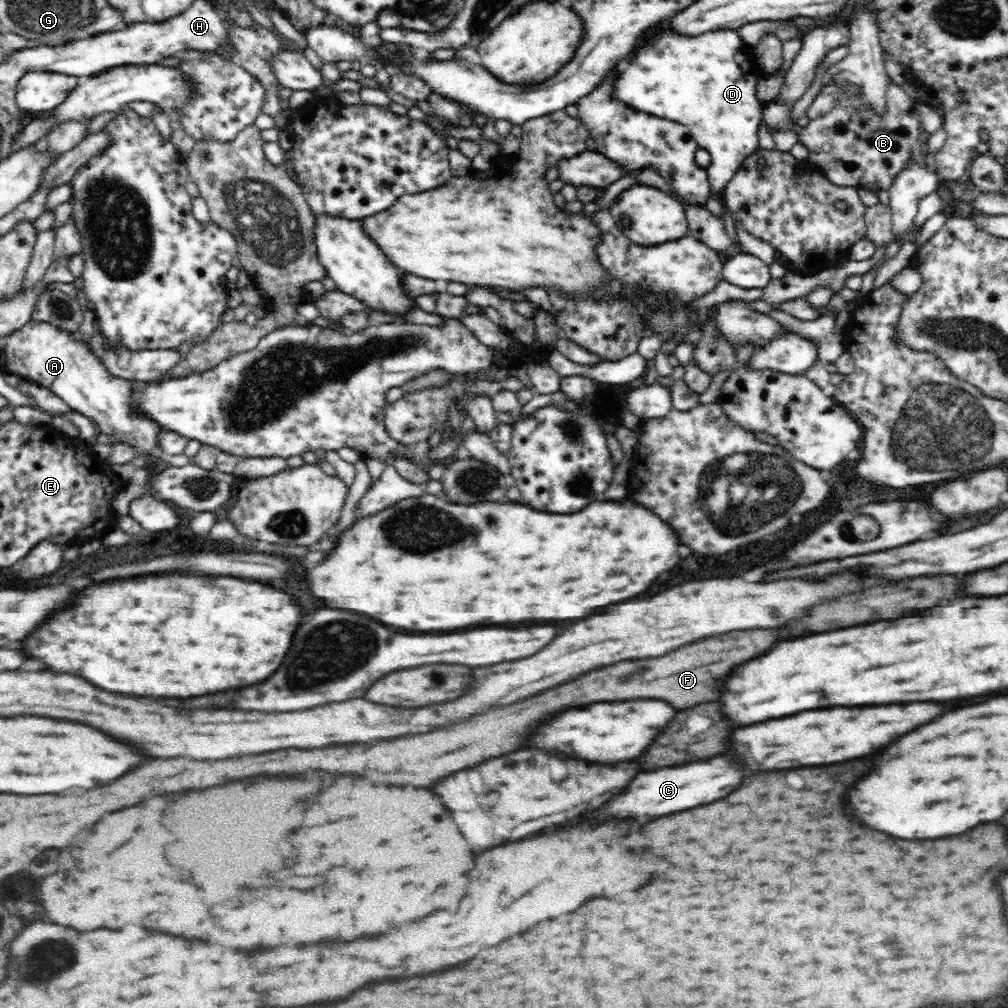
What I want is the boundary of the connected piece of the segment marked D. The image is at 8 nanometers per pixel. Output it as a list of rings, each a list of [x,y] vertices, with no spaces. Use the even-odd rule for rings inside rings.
[[[737,29],[705,32],[693,38],[680,37],[670,30],[656,30],[656,34],[646,38],[644,46],[637,48],[621,65],[618,76],[611,82],[611,98],[635,111],[684,124],[699,148],[710,153],[711,161],[706,168],[709,184],[712,190],[722,192],[742,161],[760,148],[758,131],[762,124],[764,104],[755,95],[755,74],[759,66],[753,60],[752,49],[738,36]]]

